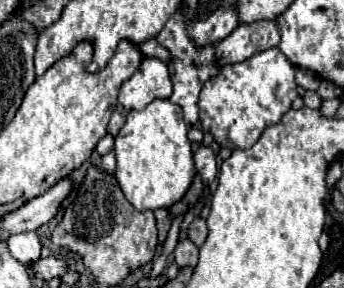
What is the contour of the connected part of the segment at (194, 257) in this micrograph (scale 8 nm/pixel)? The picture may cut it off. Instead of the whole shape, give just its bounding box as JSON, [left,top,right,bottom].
[174,239,198,267]

